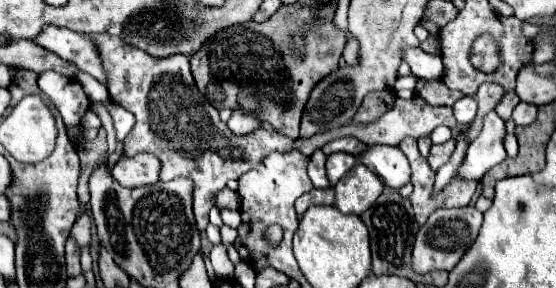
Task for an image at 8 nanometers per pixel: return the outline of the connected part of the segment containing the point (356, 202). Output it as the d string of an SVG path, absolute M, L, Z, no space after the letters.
M356 163L336 185L336 207L342 213L362 215L380 197L384 183L362 163Z

